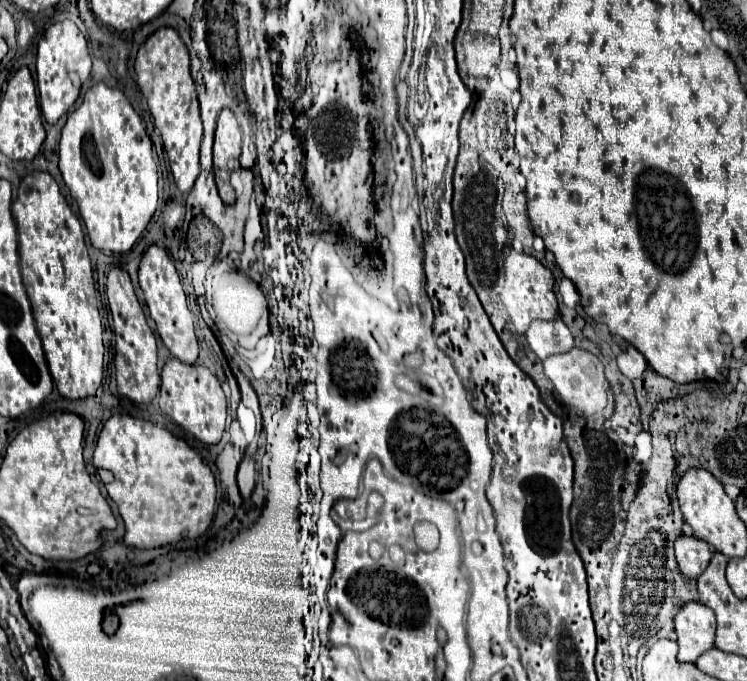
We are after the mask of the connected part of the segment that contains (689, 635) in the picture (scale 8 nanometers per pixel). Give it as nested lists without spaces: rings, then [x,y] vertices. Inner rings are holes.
[[[687,603],[675,617],[679,663],[695,663],[715,643],[715,615],[703,603]]]

